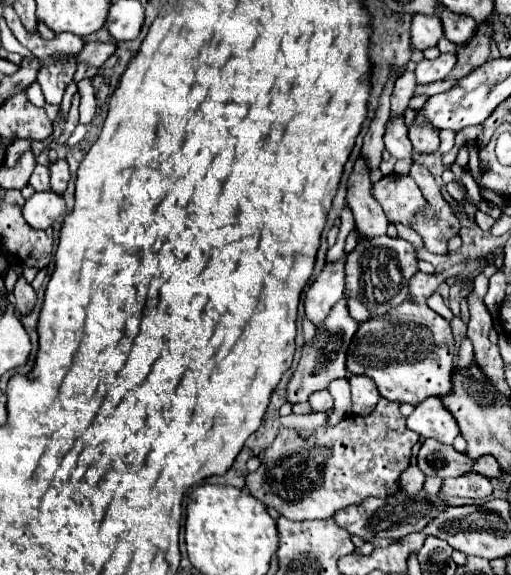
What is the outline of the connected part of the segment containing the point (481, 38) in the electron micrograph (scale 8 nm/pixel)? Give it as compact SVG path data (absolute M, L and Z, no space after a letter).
M487 21L479 27L477 35L461 47L459 53L459 61L453 67L453 73L449 73L447 79L461 79L467 73L471 73L473 69L477 69L479 65L483 65L489 59L489 41L493 39L493 23Z

